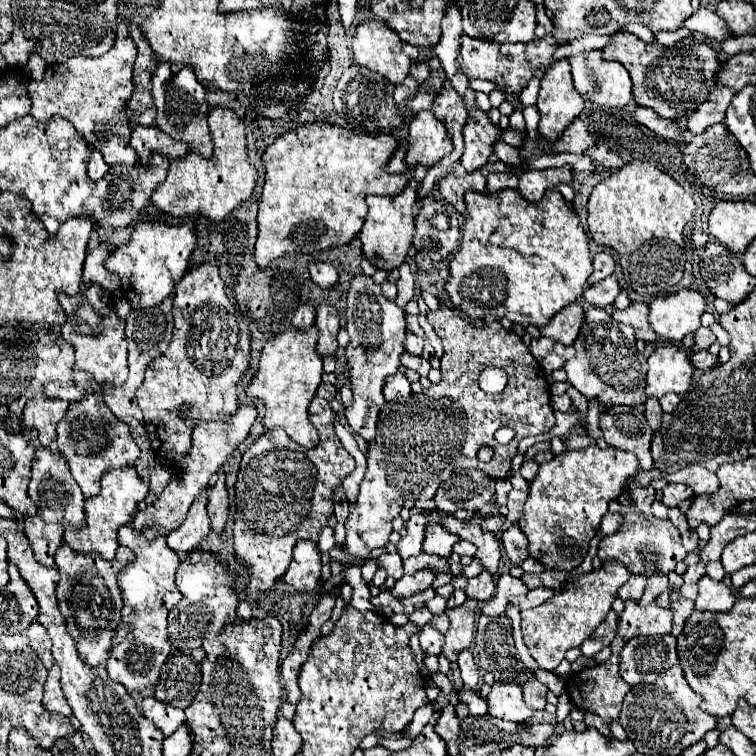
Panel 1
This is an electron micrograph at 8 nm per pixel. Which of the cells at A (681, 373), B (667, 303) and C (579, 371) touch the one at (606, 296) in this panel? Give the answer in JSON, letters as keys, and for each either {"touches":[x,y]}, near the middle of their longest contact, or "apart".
{"A":"apart","B":"apart","C":{"touches":[593,305]}}

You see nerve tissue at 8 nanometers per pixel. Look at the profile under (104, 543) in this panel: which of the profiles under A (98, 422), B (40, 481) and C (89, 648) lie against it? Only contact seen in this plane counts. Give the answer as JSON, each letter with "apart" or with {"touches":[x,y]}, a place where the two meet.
{"A":{"touches":[102,476]},"B":{"touches":[78,528]},"C":{"touches":[92,553]}}

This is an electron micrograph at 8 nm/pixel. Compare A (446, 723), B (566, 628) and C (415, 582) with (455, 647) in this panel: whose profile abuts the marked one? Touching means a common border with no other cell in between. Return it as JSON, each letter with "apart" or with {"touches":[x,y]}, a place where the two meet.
{"A":"apart","B":"apart","C":"apart"}

